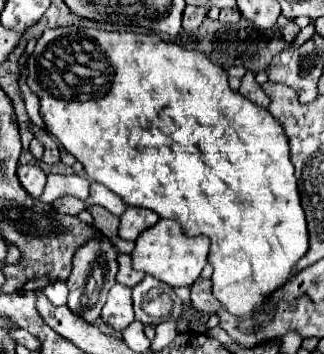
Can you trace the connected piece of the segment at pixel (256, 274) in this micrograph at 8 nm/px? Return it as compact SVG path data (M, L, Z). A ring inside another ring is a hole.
M46 28L38 38L34 52L28 58L28 76L26 84L40 98L40 116L46 124L46 130L58 138L58 142L78 160L82 162L90 180L104 184L108 190L118 194L124 204L140 206L154 210L160 218L172 218L180 222L182 232L188 236L204 234L210 238L210 262L214 266L212 284L214 296L220 304L234 316L242 318L244 330L254 330L258 326L252 320L252 312L260 312L264 300L284 282L290 280L292 268L296 260L300 260L308 250L308 232L306 232L306 216L300 206L300 194L294 178L294 166L288 154L288 140L282 132L282 126L274 116L254 102L246 100L242 94L236 94L228 86L228 74L212 64L200 50L186 50L180 44L160 40L156 36L136 36L134 32L112 32L112 30L94 30L94 28Z

